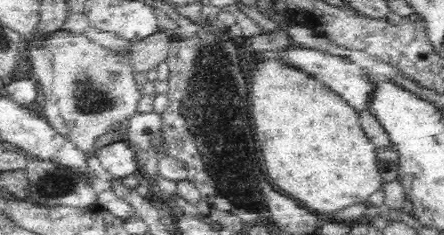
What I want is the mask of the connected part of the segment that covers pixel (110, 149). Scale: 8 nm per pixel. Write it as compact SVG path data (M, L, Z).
M121 137L98 148L96 156L103 168L115 179L135 174L135 171L139 170L135 147Z

